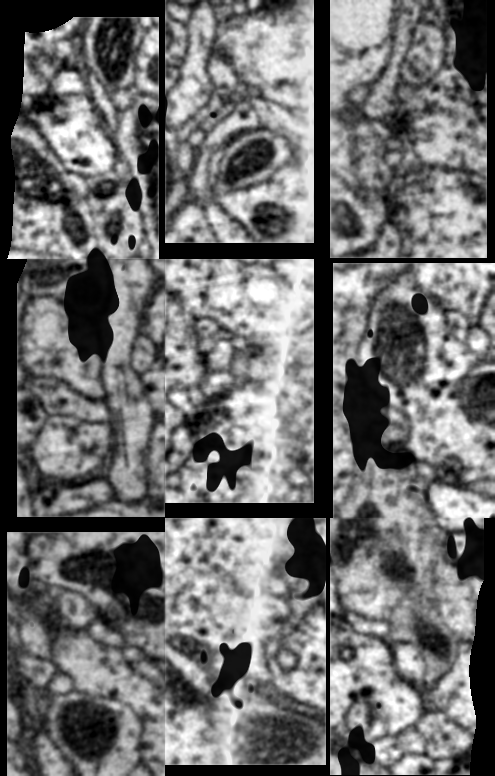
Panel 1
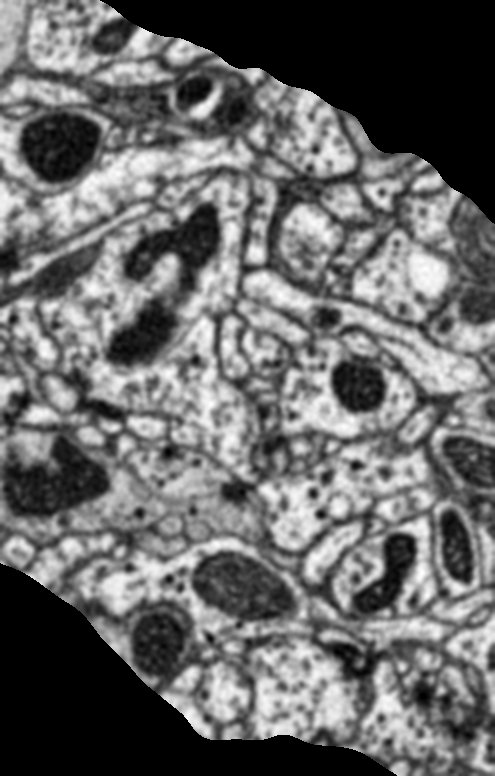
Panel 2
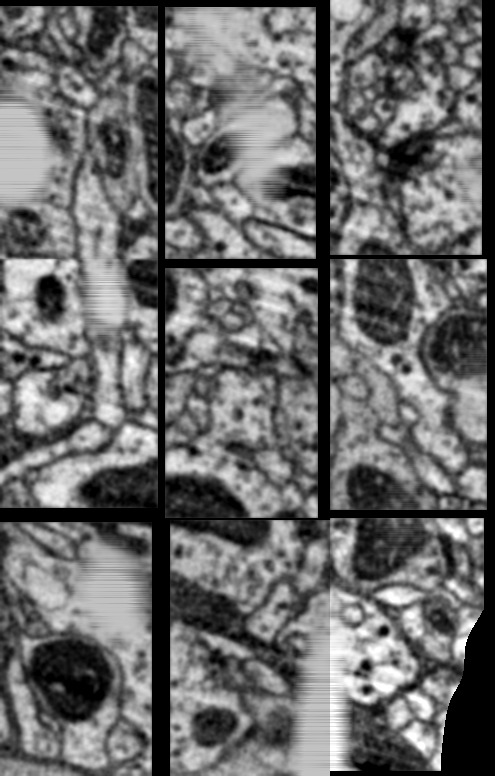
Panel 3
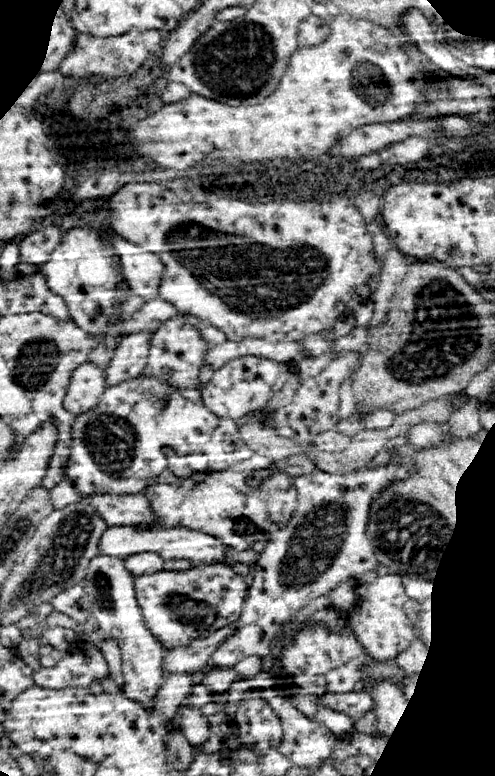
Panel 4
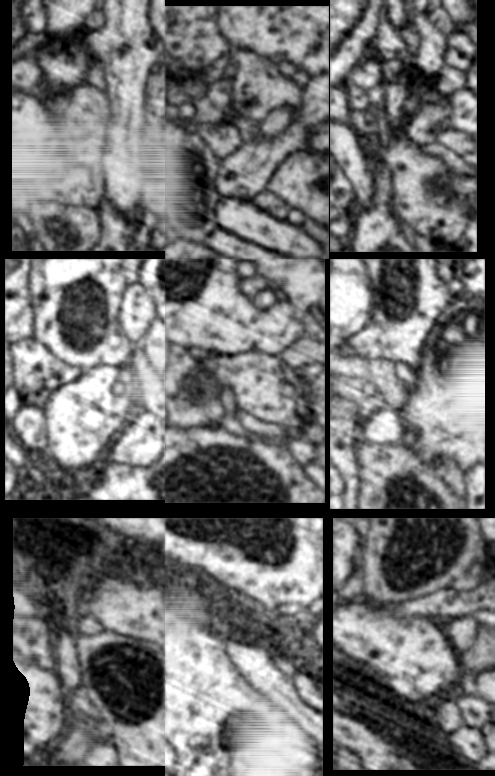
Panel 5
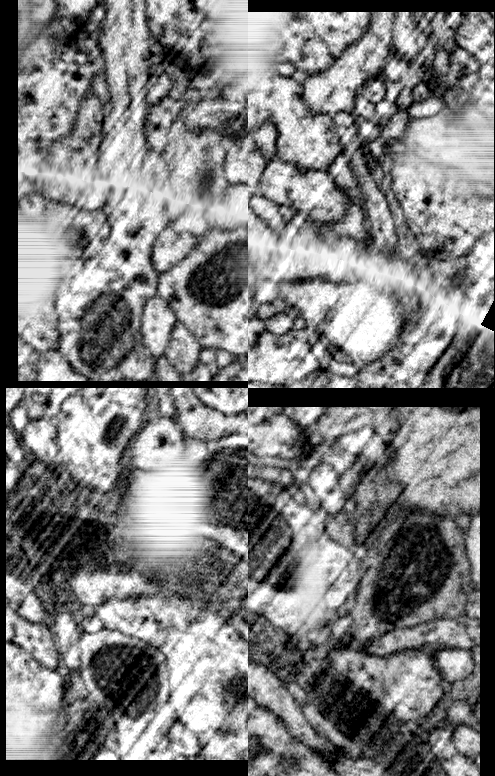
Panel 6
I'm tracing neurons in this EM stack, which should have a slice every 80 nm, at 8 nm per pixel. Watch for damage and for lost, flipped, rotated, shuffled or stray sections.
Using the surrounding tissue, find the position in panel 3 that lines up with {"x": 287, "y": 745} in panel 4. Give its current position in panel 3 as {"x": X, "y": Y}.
{"x": 455, "y": 102}

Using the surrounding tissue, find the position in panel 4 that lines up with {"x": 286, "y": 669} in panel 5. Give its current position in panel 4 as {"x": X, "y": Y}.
{"x": 385, "y": 161}

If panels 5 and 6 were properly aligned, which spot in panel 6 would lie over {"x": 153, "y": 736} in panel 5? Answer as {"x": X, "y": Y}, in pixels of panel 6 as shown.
{"x": 154, "y": 733}

